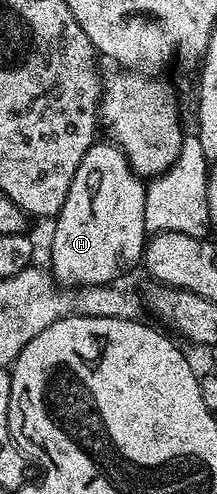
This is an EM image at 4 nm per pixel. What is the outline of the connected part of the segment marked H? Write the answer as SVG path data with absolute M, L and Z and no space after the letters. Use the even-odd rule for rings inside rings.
M108 140L92 143L82 156L82 164L78 164L78 172L74 172L74 180L70 180L66 204L62 204L54 225L50 273L65 288L107 286L120 280L116 278L122 277L127 270L141 265L146 245L146 182L132 171L132 165L119 146Z

